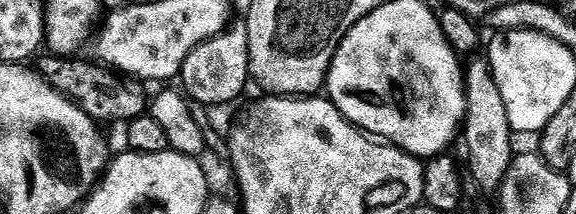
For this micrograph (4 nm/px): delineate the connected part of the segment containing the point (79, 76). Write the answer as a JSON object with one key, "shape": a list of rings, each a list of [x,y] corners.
{"shape":[[[40,55],[35,58],[35,71],[56,93],[61,93],[67,101],[75,103],[83,113],[90,115],[93,121],[127,123],[135,117],[145,116],[150,105],[150,97],[149,94],[144,94],[145,86],[139,80],[129,79],[100,63],[87,65],[86,62],[76,61],[78,59],[72,57],[44,56]]]}

